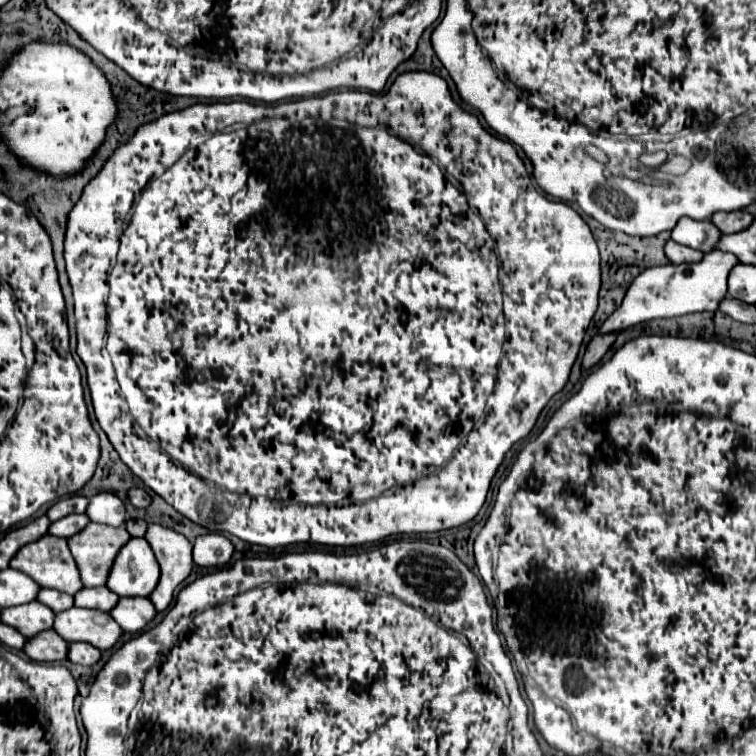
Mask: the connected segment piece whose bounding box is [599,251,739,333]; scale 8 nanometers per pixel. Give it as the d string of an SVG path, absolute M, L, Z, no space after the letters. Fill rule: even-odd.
M711 251L703 255L699 263L669 263L663 267L649 267L633 279L621 307L603 323L599 333L627 329L657 317L679 317L695 311L717 311L719 303L727 295L727 275L737 263L739 259L735 259L735 255L731 253Z

